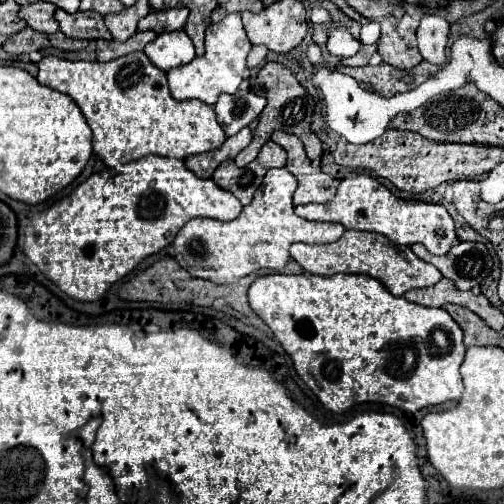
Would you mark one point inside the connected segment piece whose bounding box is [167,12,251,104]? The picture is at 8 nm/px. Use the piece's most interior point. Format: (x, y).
(222, 68)

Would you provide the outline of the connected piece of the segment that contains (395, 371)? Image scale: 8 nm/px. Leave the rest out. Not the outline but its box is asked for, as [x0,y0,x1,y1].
[249,274,465,412]

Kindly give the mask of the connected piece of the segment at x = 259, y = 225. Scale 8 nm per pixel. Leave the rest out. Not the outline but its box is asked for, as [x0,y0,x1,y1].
[173,168,345,284]

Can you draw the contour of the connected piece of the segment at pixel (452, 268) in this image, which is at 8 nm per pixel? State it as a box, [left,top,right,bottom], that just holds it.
[411,242,493,290]

